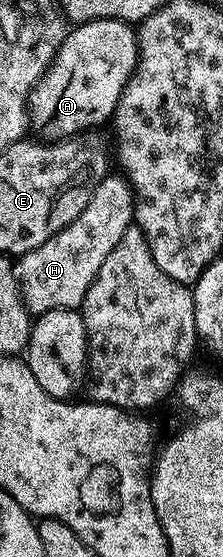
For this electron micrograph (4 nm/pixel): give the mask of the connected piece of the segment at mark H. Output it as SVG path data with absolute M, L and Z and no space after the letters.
M110 176L102 179L94 189L89 204L75 217L75 221L71 221L71 225L67 225L62 231L55 233L47 241L43 241L43 245L39 245L39 249L31 249L16 260L17 286L21 289L21 298L24 300L26 308L34 316L42 315L44 311L51 309L80 308L87 289L95 281L103 261L107 261L107 253L111 253L111 249L115 249L115 245L119 245L123 233L134 222L133 201L131 188L124 178Z

